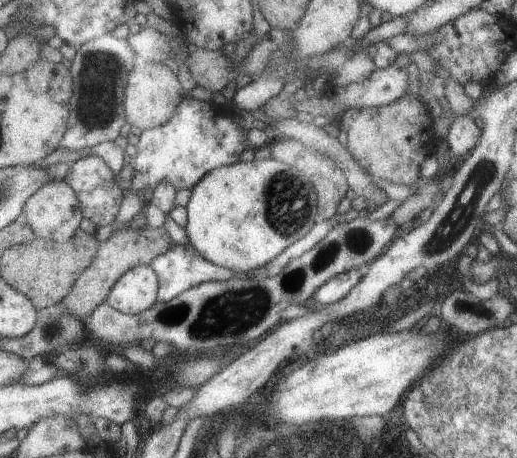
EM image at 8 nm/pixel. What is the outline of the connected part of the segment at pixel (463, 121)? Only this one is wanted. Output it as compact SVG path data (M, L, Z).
M464 114L456 116L447 127L447 140L449 155L452 158L466 155L468 151L472 151L479 142L481 136L481 128L479 122Z

